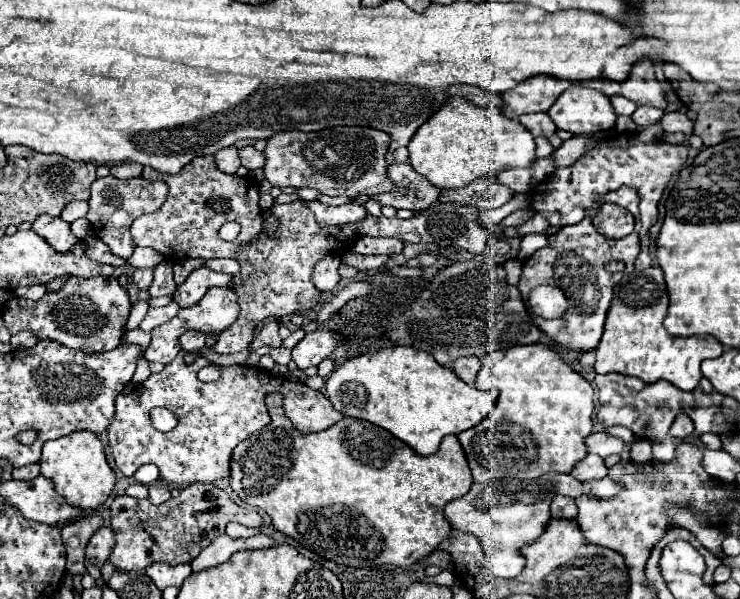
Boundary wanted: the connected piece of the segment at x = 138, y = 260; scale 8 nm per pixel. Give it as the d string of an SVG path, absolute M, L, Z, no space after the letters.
M137 247L135 249L135 253L131 255L131 259L129 259L129 265L133 265L133 267L155 267L155 265L159 265L163 261L163 255L161 253L157 253L155 249L149 249L149 247Z

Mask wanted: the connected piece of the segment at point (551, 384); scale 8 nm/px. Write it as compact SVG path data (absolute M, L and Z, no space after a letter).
M543 343L517 345L503 351L493 351L481 359L481 369L475 379L477 387L499 389L499 399L493 411L475 427L459 433L461 447L469 461L475 481L493 481L503 477L535 479L543 473L569 473L577 461L587 455L585 439L593 433L593 389L573 371L553 349Z

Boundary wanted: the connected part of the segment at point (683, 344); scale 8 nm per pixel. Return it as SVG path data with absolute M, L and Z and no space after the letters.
M661 267L633 271L623 275L615 285L615 295L607 313L603 337L595 349L597 373L621 373L639 377L645 383L665 379L683 391L691 391L701 381L701 361L713 359L723 353L723 345L715 337L673 337L663 327L667 307L667 287Z

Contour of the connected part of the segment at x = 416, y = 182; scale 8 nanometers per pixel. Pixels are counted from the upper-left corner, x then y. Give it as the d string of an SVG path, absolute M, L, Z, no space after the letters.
M409 163L389 165L387 177L393 183L391 191L379 195L357 195L353 197L353 203L377 201L379 205L409 207L411 211L423 211L437 203L441 191L435 185L431 185L423 175L415 173L415 169L411 169Z

